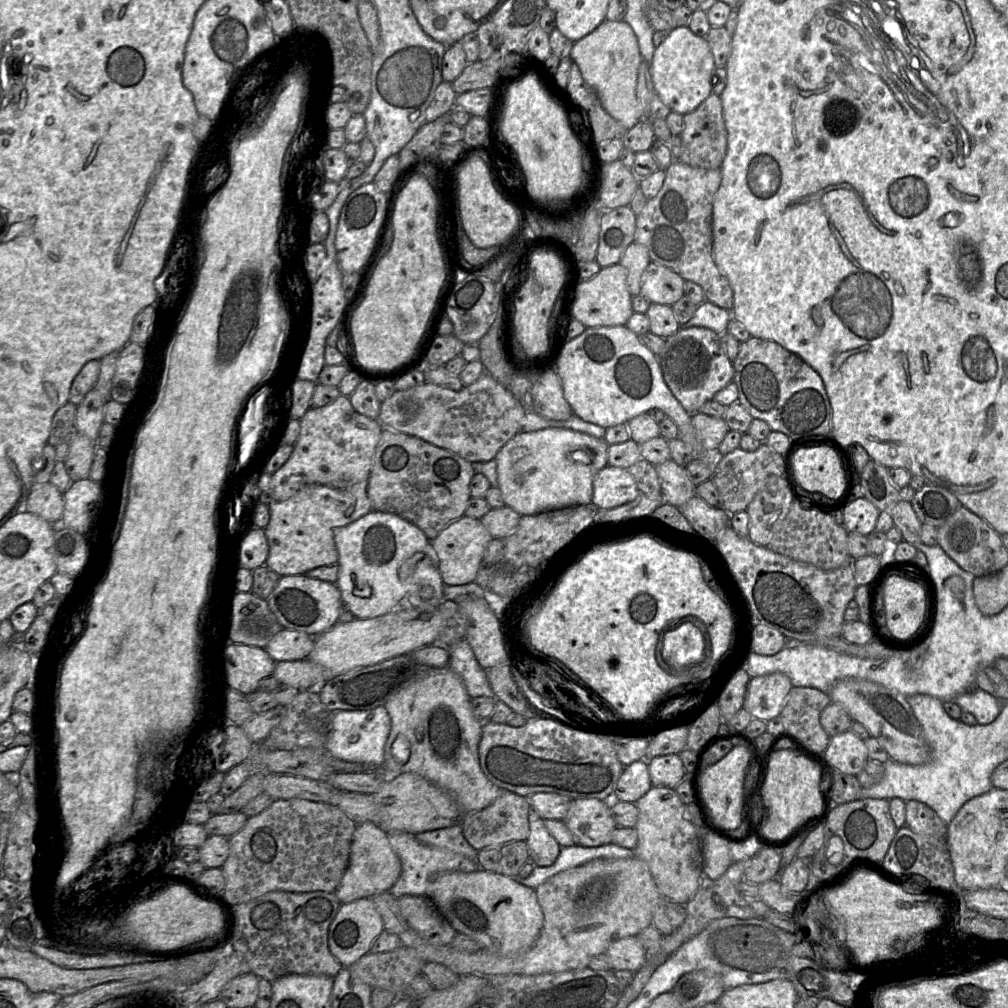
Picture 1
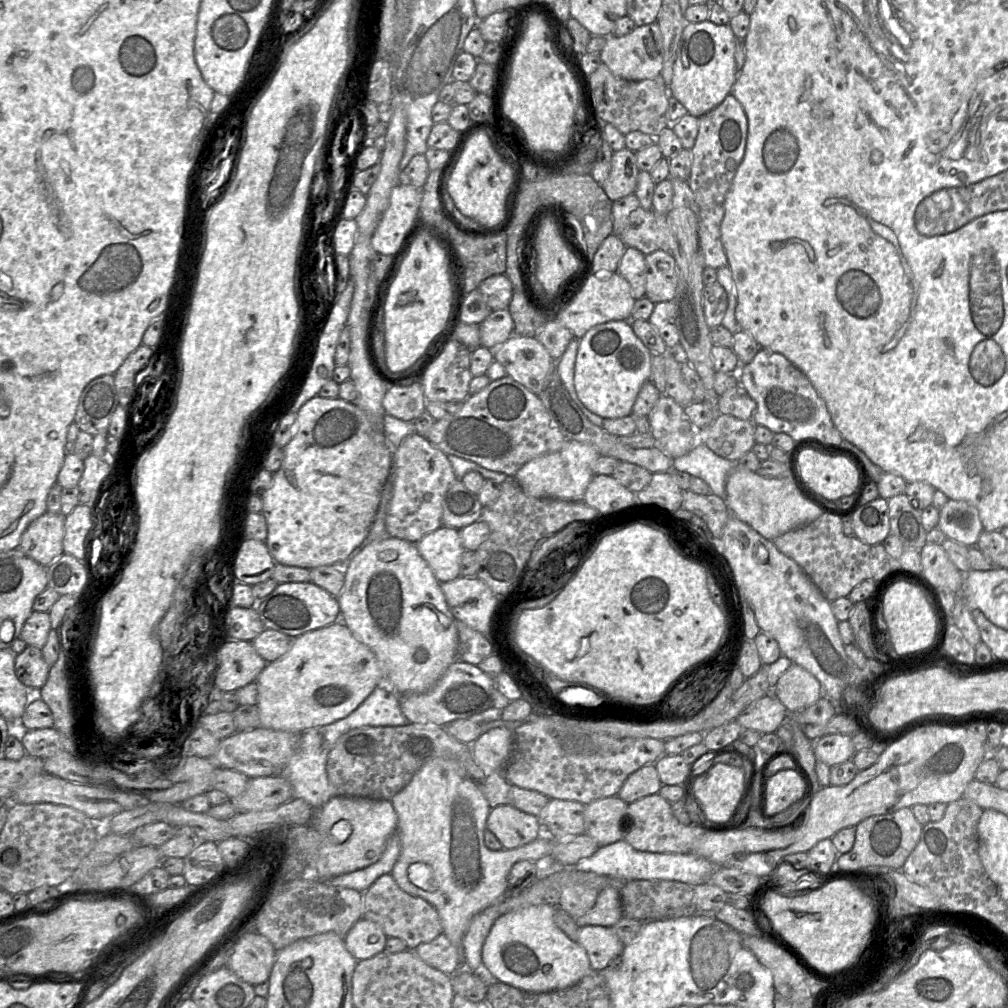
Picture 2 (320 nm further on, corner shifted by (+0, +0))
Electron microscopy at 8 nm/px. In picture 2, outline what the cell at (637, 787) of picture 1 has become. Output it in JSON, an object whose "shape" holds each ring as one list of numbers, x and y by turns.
{"shape":[[647,764,630,774,617,796,630,804,648,795,657,794,662,786,654,764]]}

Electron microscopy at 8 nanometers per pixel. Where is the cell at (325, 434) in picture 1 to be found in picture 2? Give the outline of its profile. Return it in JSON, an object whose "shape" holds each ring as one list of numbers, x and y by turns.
{"shape":[[315,396,308,400,297,412,298,430,292,440,283,447,284,459,280,469,273,473,272,485,261,496,262,511,267,522,266,546,275,563,286,566,307,568,335,565,344,568,353,551,367,538,381,501,381,491,388,481,392,468,392,448,390,448,384,432,372,432,371,422,366,414,355,404,340,398,323,398]]}

